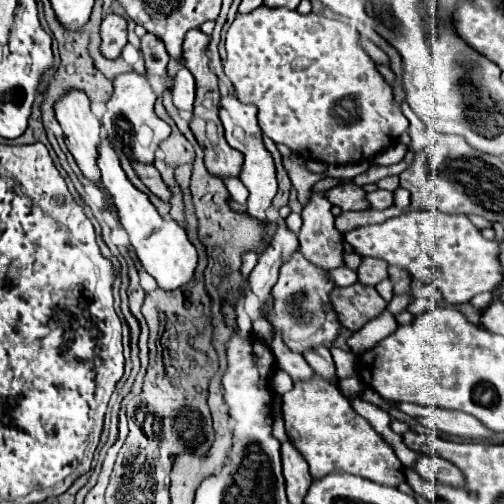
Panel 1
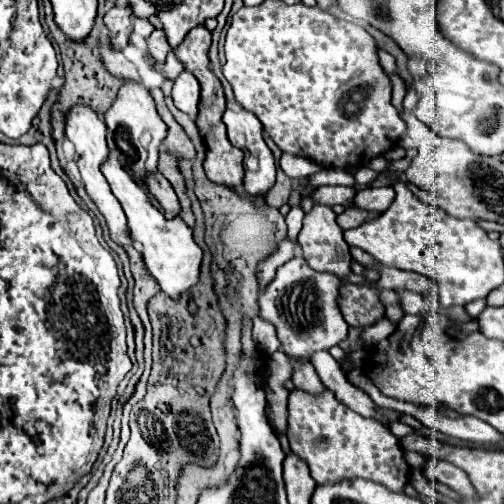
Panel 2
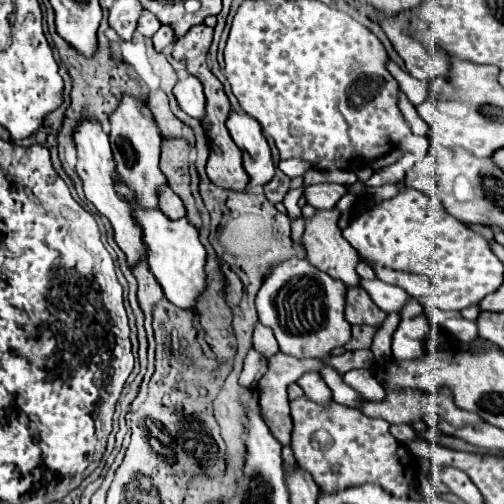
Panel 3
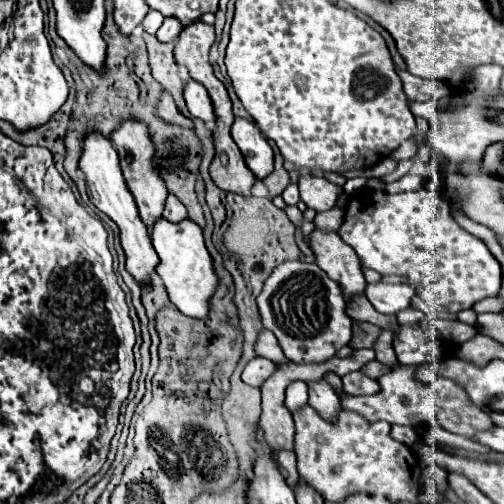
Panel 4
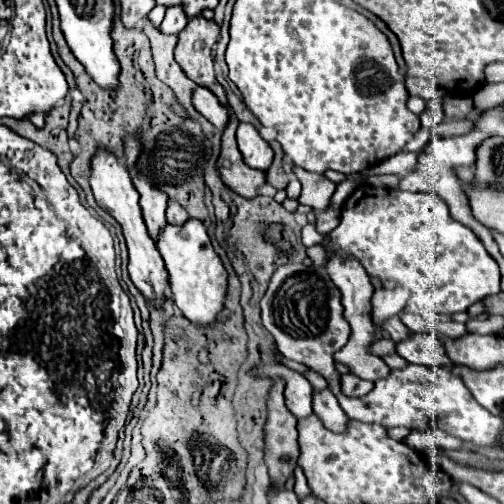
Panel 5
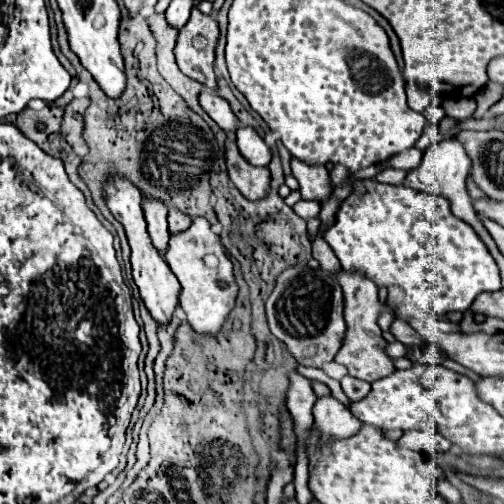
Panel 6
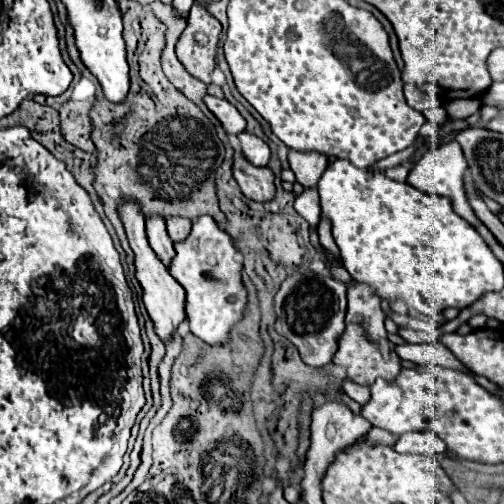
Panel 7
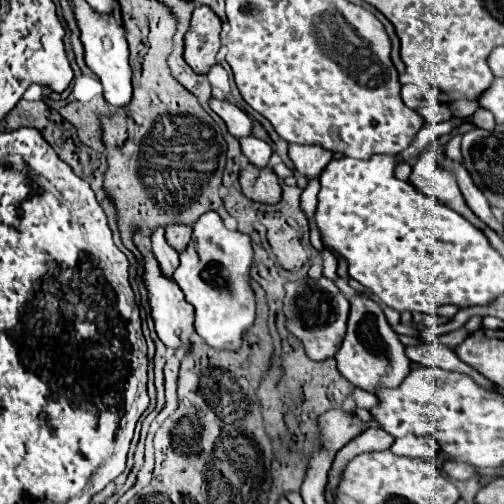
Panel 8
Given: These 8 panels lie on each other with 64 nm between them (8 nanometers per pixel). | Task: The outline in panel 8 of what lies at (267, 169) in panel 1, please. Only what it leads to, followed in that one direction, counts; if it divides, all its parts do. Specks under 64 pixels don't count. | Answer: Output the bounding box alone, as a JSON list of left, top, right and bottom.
[240,136,272,168]

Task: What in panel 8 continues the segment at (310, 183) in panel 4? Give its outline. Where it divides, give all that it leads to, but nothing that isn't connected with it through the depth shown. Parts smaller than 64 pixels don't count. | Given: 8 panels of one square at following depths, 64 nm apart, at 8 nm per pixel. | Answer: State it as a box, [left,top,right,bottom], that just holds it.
[288,144,332,180]

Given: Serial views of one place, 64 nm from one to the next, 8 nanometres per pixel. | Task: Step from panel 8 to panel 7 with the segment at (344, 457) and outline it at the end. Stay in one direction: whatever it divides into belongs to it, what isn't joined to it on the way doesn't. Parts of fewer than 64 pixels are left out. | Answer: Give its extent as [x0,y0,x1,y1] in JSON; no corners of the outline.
[366,428,398,446]

